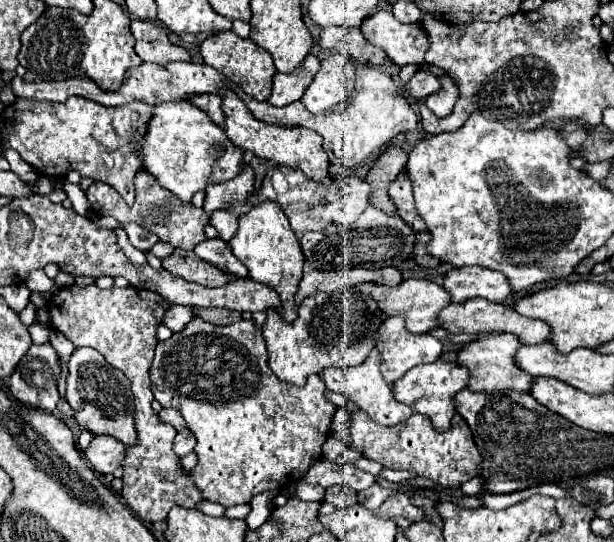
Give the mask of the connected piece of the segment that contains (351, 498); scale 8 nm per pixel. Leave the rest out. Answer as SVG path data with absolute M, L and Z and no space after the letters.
M332 486L332 488L328 488L324 500L330 502L330 504L334 504L336 508L348 508L348 506L352 506L352 504L358 502L356 500L356 492L352 492L346 486Z

